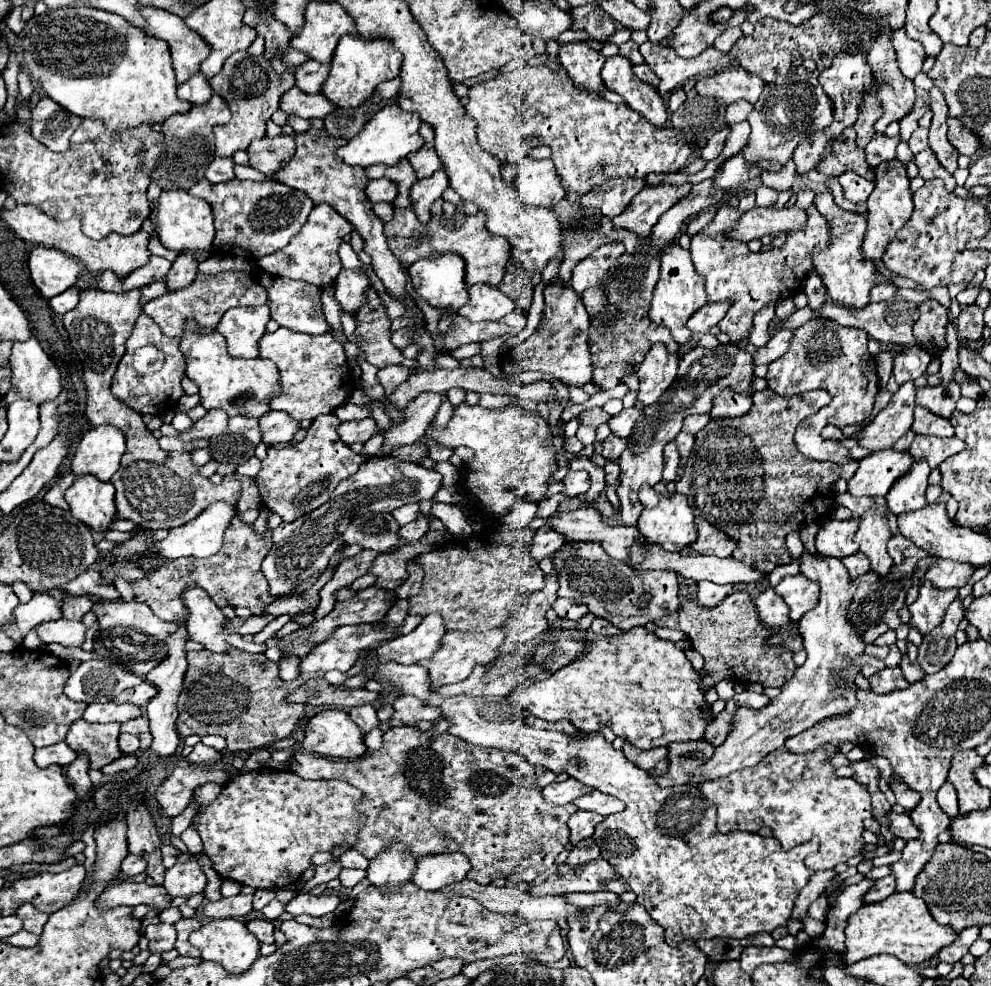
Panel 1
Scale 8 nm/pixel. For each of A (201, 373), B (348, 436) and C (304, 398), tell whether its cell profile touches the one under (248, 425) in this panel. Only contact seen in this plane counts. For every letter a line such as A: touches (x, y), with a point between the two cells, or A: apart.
A: touches (244, 415)
B: apart
C: apart

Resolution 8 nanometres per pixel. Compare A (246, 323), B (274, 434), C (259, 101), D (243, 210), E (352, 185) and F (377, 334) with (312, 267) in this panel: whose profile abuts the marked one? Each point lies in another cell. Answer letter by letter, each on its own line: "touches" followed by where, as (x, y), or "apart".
A: apart
B: apart
C: apart
D: touches (290, 240)
E: touches (338, 213)
F: apart

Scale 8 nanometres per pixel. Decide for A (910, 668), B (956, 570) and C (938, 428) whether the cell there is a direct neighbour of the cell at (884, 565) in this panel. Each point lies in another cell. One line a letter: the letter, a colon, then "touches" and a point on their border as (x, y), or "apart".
A: apart
B: apart
C: apart

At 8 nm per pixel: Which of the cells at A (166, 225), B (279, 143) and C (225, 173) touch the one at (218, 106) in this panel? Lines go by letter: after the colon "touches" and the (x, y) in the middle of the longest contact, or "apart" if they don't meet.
A: touches (175, 188)
B: apart
C: touches (207, 167)

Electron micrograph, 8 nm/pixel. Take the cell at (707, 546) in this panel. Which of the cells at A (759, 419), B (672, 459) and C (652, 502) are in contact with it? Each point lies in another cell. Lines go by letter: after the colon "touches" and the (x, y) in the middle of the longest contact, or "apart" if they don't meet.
A: touches (720, 531)
B: apart
C: touches (696, 533)

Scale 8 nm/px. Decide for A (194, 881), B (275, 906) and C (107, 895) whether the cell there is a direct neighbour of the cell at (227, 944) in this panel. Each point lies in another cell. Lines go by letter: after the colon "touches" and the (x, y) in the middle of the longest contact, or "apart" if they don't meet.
A: apart
B: apart
C: apart

